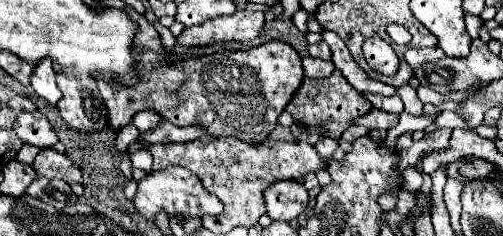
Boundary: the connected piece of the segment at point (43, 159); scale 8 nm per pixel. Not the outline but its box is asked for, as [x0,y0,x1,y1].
[31,150,83,184]

